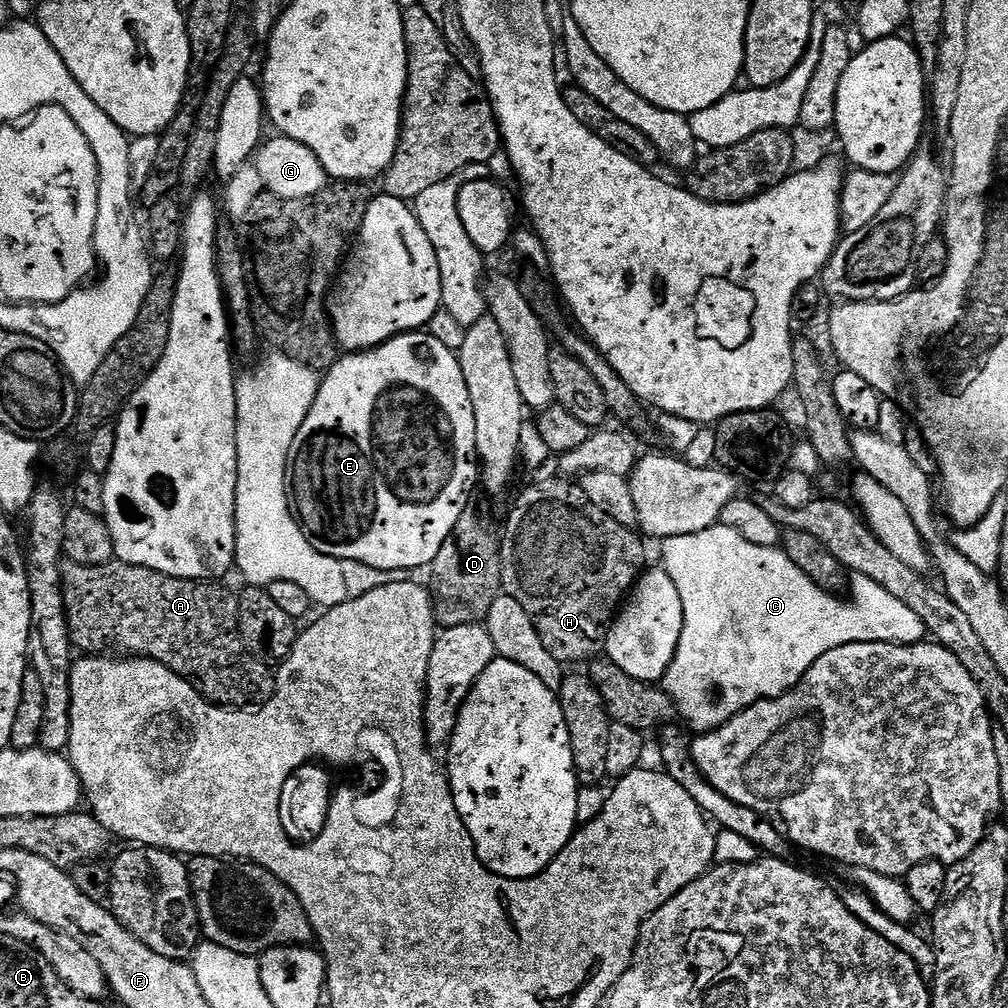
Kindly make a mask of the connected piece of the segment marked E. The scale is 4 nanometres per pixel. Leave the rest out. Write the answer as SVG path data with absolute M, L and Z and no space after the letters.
M428 330L404 332L367 352L341 355L336 364L323 373L318 394L306 414L306 422L302 422L296 435L296 447L290 460L290 503L314 550L341 562L362 562L371 568L393 574L431 566L446 538L450 538L454 526L458 526L458 518L469 511L468 495L472 487L478 484L481 471L476 455L476 429L471 427L473 422L474 406L470 404L470 390L466 390L460 357L438 342Z

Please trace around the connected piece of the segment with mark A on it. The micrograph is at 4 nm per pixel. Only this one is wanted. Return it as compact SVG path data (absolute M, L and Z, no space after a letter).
M113 562L111 564L100 564L97 568L91 568L85 564L69 563L62 572L62 587L64 589L64 615L68 617L68 633L72 639L73 645L77 649L81 648L84 654L104 654L107 648L117 648L117 653L127 654L132 658L147 658L156 660L159 664L164 664L170 670L174 670L178 675L183 676L195 683L197 690L213 704L227 706L232 710L248 710L253 706L267 704L268 699L274 695L274 676L270 671L269 665L265 661L253 656L245 637L242 635L242 629L238 619L238 600L235 595L231 596L220 582L201 582L198 580L183 580L162 574L158 570L150 570L142 566L133 564L122 564Z

